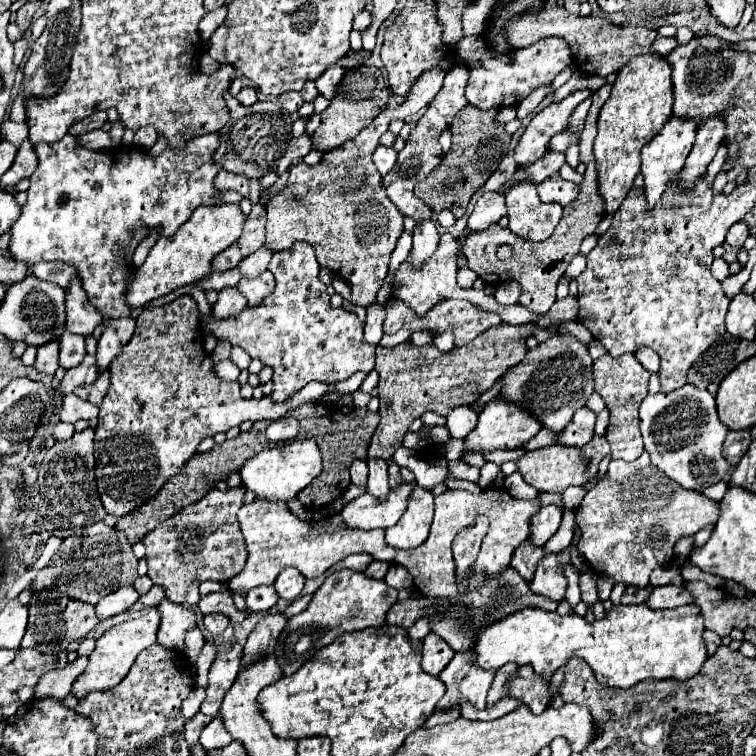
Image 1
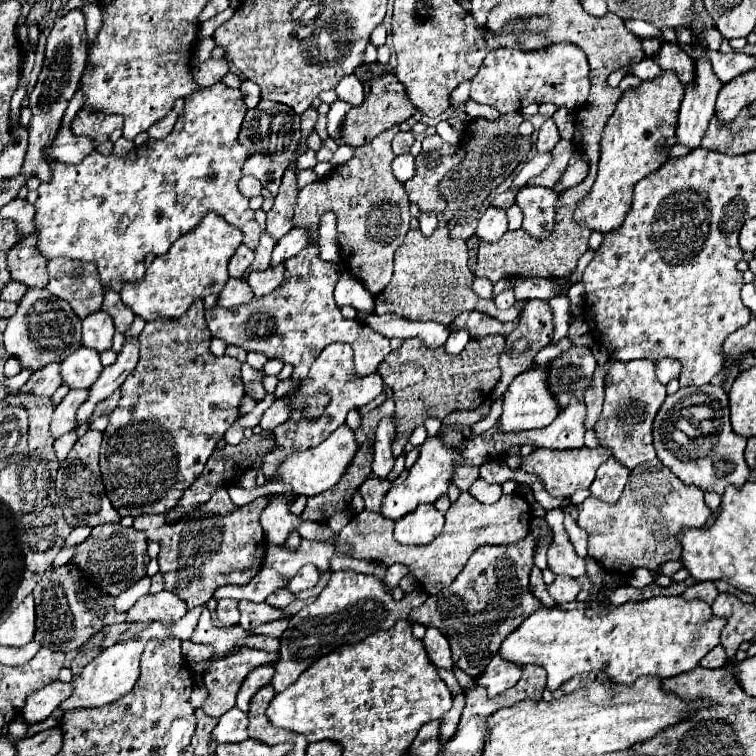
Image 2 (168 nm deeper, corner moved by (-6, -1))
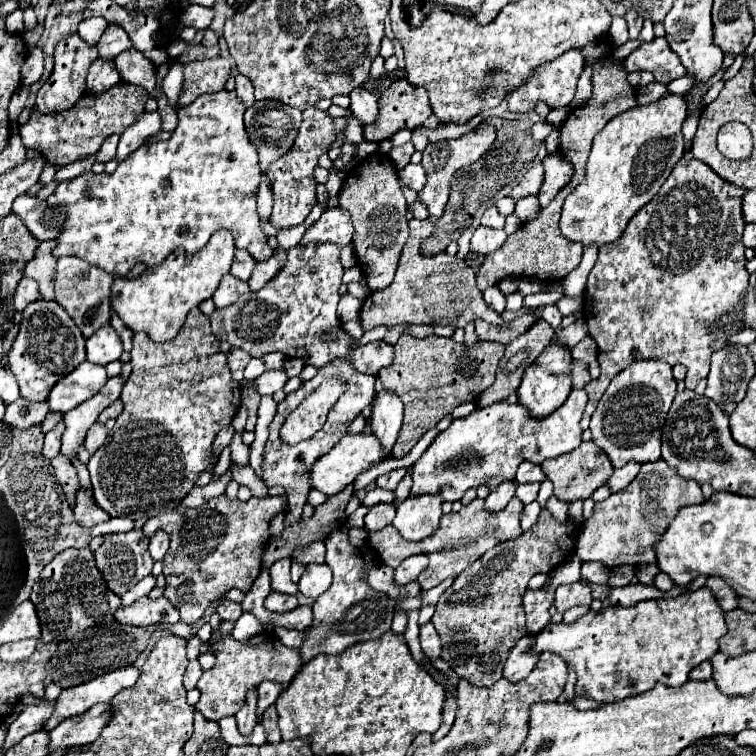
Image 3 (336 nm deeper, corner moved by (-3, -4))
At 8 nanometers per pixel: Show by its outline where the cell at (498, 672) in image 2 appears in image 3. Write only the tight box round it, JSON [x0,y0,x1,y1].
[503,636,539,682]

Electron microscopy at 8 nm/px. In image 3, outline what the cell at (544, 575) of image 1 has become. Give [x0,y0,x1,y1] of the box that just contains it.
[555,582,593,614]

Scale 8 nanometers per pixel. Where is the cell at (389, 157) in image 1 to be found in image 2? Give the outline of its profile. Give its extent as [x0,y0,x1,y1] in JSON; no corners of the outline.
[392,153,414,181]

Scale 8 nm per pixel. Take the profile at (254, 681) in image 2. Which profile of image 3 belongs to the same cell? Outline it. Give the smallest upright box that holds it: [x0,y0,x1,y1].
[235,690,257,736]

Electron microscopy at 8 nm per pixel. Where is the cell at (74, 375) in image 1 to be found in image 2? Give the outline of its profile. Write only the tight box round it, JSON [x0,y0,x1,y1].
[50,389,90,439]

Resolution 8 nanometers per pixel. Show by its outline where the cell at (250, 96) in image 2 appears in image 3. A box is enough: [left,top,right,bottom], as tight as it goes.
[235,74,255,106]

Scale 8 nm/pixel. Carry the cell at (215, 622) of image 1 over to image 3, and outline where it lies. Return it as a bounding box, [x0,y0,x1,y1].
[217,600,241,620]

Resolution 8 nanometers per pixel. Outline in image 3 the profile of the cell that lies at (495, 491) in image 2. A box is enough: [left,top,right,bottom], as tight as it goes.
[485,482,517,512]

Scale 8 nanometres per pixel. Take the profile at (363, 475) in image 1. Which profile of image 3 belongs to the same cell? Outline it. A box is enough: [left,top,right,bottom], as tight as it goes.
[365,504,395,532]

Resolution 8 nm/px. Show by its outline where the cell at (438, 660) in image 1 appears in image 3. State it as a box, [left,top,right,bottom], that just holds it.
[419,622,441,658]

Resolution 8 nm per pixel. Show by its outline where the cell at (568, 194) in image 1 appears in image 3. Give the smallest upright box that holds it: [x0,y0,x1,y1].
[509,164,543,200]

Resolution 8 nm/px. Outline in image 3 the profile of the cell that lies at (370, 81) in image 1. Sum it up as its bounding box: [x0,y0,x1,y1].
[363,80,431,142]

